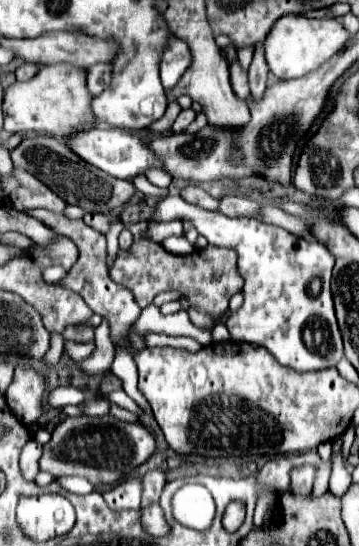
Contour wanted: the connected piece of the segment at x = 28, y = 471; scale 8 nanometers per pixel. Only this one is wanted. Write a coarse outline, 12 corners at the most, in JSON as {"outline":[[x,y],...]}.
{"outline":[[30,440],[20,456],[26,480],[38,474],[42,446]]}

